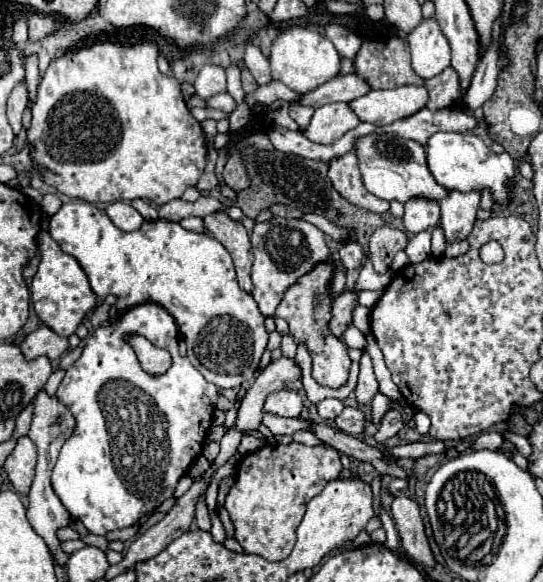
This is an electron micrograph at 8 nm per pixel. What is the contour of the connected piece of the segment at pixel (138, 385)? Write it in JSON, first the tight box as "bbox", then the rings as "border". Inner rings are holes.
{"bbox":[52,303,220,535],"border":[[[156,303],[130,307],[120,313],[114,323],[94,329],[92,335],[84,339],[82,357],[66,371],[56,393],[58,399],[74,413],[76,429],[58,455],[52,485],[68,513],[74,519],[80,519],[94,535],[106,535],[108,531],[130,527],[142,515],[154,511],[164,499],[172,497],[180,477],[202,453],[202,445],[216,411],[216,399],[220,395],[218,387],[208,383],[200,371],[196,371],[194,365],[178,353],[176,321]],[[128,335],[142,335],[154,347],[166,349],[172,355],[172,367],[166,375],[152,377],[140,369],[134,347],[126,341]]]}

